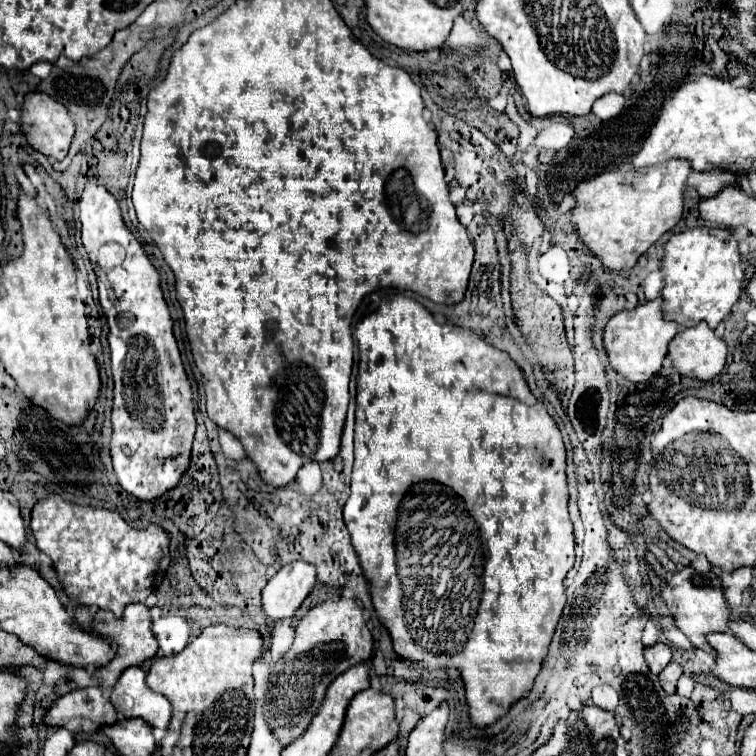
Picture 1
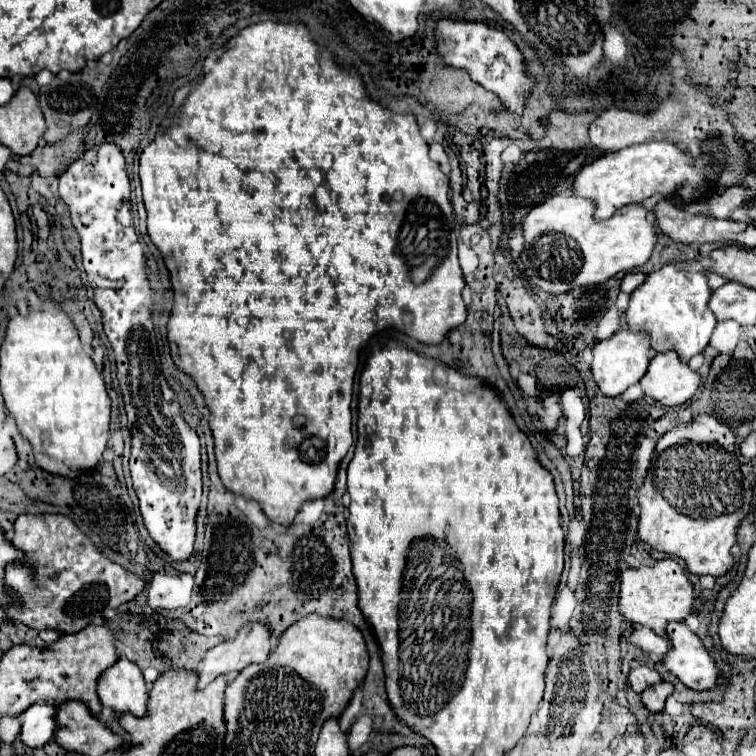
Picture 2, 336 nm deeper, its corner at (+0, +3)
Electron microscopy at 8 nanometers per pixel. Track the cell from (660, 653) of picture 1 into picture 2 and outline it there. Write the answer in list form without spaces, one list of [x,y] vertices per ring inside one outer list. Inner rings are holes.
[[[647,665],[631,669],[631,673],[629,673],[629,685],[637,693],[643,693],[649,685],[655,685],[655,683],[661,683],[661,681],[663,679],[661,679],[659,671],[655,671],[653,667],[647,667]]]

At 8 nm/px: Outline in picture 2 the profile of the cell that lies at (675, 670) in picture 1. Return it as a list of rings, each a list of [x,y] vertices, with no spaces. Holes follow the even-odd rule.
[[[663,681],[663,683],[657,683],[653,687],[647,687],[643,693],[641,693],[641,701],[645,703],[645,707],[649,711],[661,711],[663,705],[665,705],[665,699],[667,695],[673,693],[673,683],[669,681]]]

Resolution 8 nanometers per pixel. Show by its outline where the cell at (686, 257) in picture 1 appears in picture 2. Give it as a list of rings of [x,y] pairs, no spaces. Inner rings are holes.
[[[667,263],[659,271],[649,273],[645,283],[631,293],[631,303],[625,311],[627,325],[631,331],[649,333],[651,347],[655,351],[673,349],[681,355],[681,359],[689,361],[709,345],[711,333],[717,325],[717,319],[707,305],[711,293],[713,291],[707,285],[707,273],[691,273]]]

